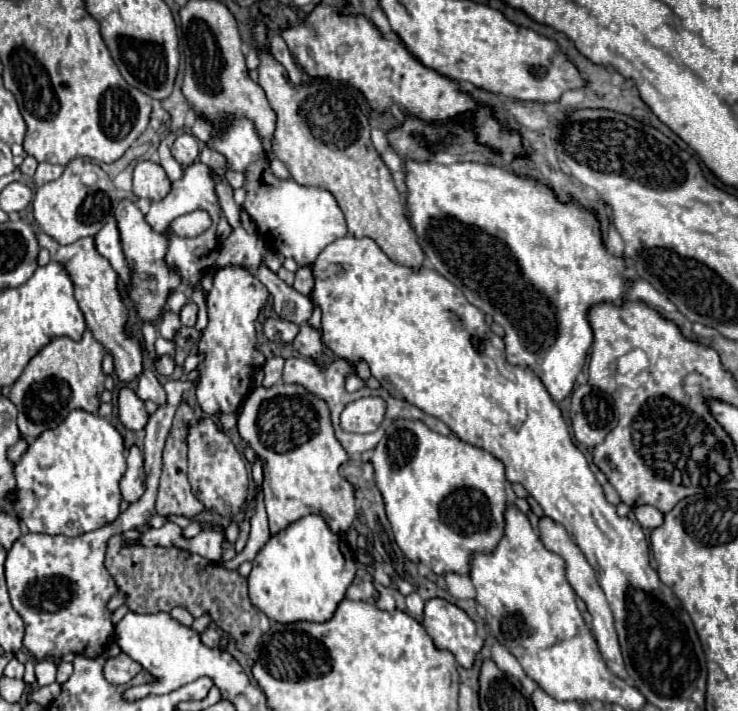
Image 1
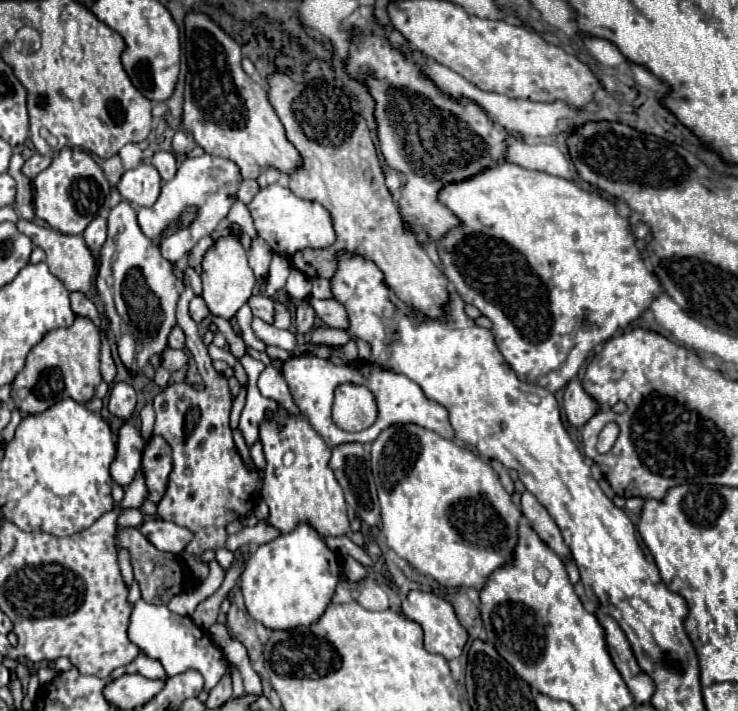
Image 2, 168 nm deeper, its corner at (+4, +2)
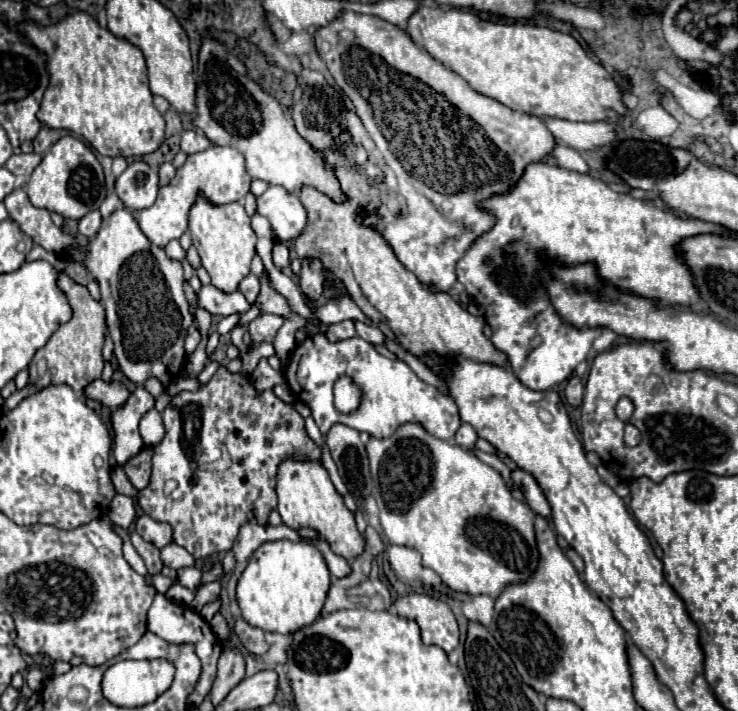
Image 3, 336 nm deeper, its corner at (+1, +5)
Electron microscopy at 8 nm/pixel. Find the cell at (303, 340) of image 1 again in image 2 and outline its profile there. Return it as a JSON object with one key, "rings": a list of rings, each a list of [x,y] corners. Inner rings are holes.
{"rings":[[[305,297],[305,299],[299,303],[297,311],[295,311],[295,325],[297,325],[297,331],[299,331],[299,333],[309,333],[309,331],[313,329],[315,311],[313,311],[309,299],[311,299],[311,297]]]}

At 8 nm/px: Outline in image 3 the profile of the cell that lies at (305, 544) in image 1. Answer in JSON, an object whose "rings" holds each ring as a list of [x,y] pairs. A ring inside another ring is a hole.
{"rings":[[[276,540],[262,544],[248,560],[246,570],[238,580],[238,604],[244,620],[266,632],[292,634],[312,624],[324,606],[330,590],[330,572],[320,550],[308,542]]]}

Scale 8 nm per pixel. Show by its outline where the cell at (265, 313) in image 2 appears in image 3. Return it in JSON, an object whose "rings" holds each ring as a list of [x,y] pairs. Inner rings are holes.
{"rings":[[[248,274],[248,276],[240,282],[240,292],[246,296],[246,300],[248,300],[250,304],[254,304],[256,298],[258,298],[258,294],[260,294],[260,282],[258,282],[258,278],[256,278],[254,274]]]}

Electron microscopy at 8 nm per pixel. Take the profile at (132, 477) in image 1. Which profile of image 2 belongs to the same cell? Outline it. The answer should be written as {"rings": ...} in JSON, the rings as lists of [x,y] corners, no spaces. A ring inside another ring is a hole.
{"rings":[[[125,423],[119,429],[117,455],[115,455],[113,463],[111,463],[111,477],[119,485],[127,487],[133,481],[133,477],[137,475],[143,447],[145,447],[145,441],[141,439],[139,431],[131,423]]]}

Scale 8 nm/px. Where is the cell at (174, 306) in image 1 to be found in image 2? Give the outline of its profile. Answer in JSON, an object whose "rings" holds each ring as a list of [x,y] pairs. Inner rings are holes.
{"rings":[[[185,287],[177,305],[177,323],[187,337],[187,349],[193,353],[199,373],[203,373],[205,387],[185,397],[185,413],[173,413],[173,393],[165,393],[163,389],[153,403],[157,415],[153,435],[161,435],[173,449],[173,469],[169,473],[167,491],[157,503],[157,515],[165,521],[187,527],[193,533],[193,539],[185,551],[199,557],[207,549],[223,549],[227,541],[227,523],[243,519],[253,511],[253,497],[257,483],[263,479],[263,471],[247,469],[233,443],[229,427],[233,395],[225,375],[213,369],[207,347],[197,333],[197,323],[189,315],[189,301],[193,297],[193,289]]]}

